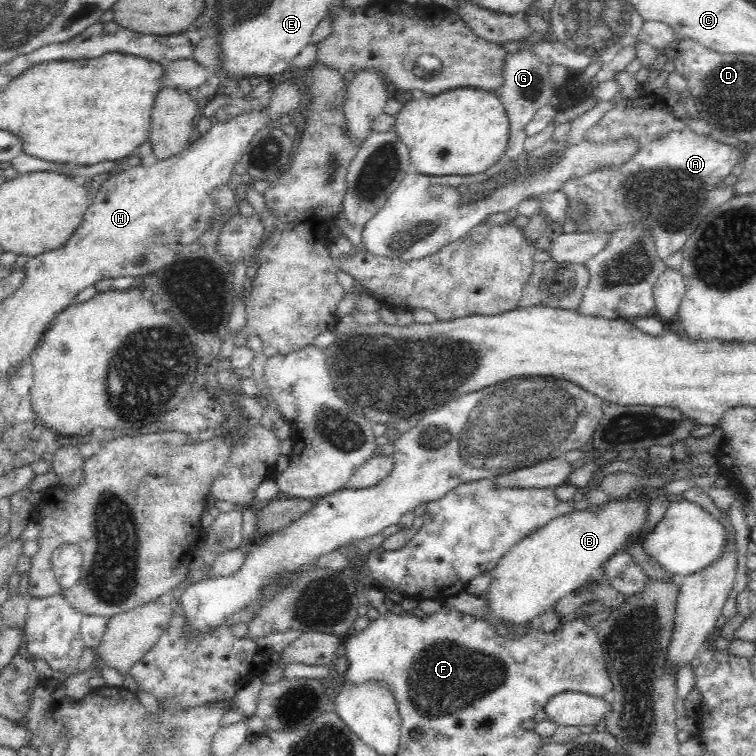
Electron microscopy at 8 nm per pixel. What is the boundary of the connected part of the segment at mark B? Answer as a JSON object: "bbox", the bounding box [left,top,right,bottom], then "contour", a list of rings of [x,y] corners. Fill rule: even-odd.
{"bbox":[478,494,649,626],"contour":[[[633,494],[622,501],[608,498],[605,503],[599,504],[597,513],[592,513],[588,509],[580,512],[573,510],[571,513],[555,518],[554,522],[548,522],[548,526],[536,530],[536,533],[512,545],[512,548],[496,563],[491,572],[488,587],[484,594],[479,596],[484,600],[486,613],[482,613],[478,619],[484,619],[488,624],[494,621],[496,625],[519,626],[530,623],[534,617],[546,613],[555,602],[594,577],[612,554],[624,549],[628,538],[643,534],[646,528],[646,510],[648,510],[649,500],[648,497],[636,497]]]}

